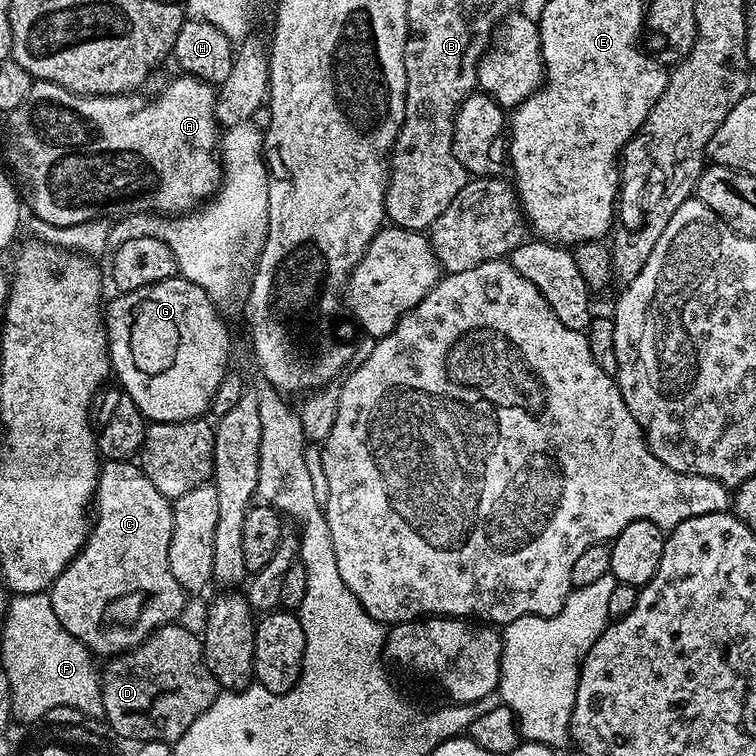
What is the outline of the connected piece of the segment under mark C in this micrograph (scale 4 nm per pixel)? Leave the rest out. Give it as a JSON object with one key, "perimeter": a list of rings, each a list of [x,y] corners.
{"perimeter":[[[104,460],[96,483],[94,519],[88,539],[80,553],[71,560],[52,583],[50,595],[58,622],[88,647],[97,657],[119,656],[141,644],[149,633],[163,624],[181,619],[186,593],[182,585],[170,574],[170,538],[172,537],[172,505],[146,478],[139,463],[126,460]]]}

